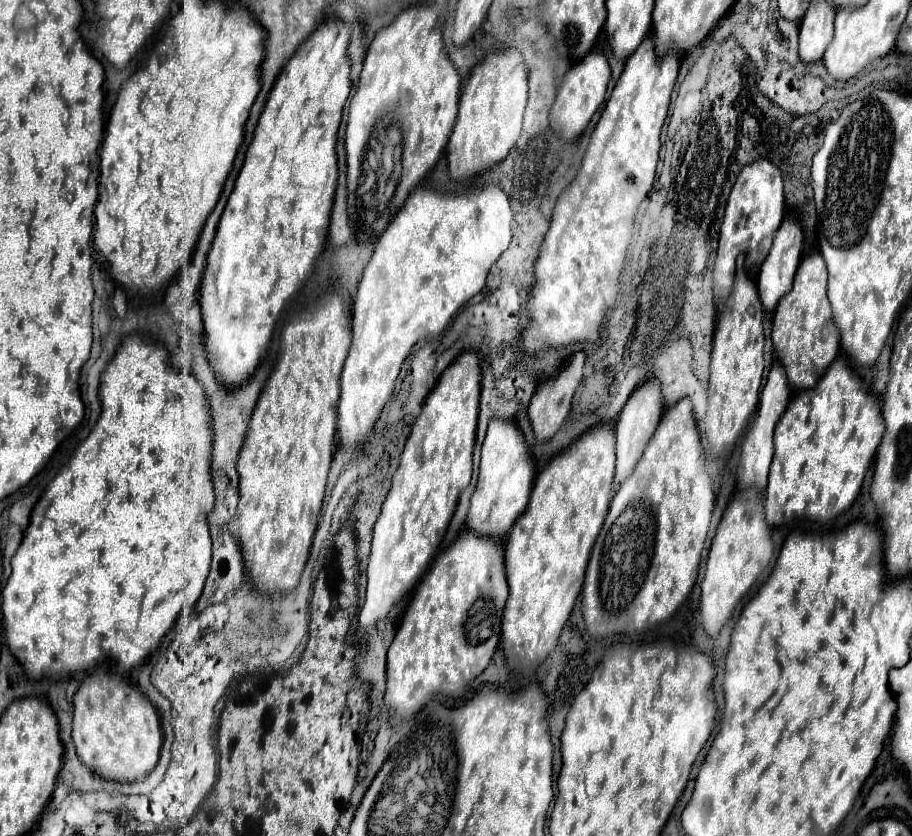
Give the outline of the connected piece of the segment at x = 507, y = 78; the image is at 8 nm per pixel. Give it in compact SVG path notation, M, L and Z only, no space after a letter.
M495 49L477 63L461 91L459 115L447 143L447 161L453 179L467 179L503 161L515 145L527 103L527 67L515 49Z

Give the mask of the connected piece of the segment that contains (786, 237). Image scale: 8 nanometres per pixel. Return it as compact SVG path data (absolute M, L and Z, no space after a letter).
M787 215L781 223L781 227L777 229L777 233L773 235L773 245L769 249L767 259L761 265L759 271L759 279L757 279L757 289L759 289L759 299L763 303L763 309L767 313L773 313L779 299L789 293L791 283L793 283L793 275L797 271L797 265L801 261L801 253L803 253L803 229L799 225L799 221L793 215Z

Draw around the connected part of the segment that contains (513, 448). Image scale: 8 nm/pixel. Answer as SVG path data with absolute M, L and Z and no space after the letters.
M493 417L489 421L487 435L481 449L479 479L477 479L475 493L471 497L467 527L473 529L475 533L495 537L495 539L507 535L515 519L525 511L525 505L529 503L533 479L535 479L535 469L523 433L515 425L515 421Z

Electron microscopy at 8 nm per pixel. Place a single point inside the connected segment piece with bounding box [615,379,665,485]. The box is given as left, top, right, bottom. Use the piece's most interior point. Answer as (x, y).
(636, 423)

